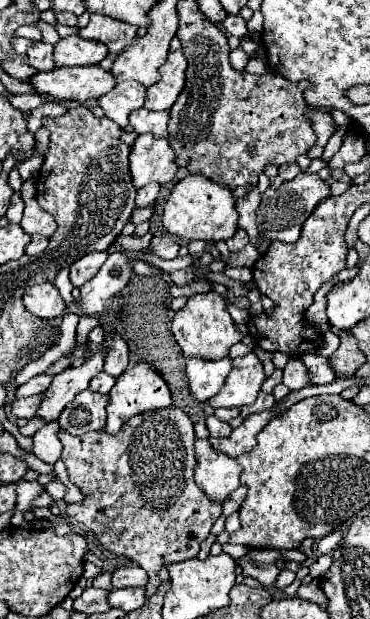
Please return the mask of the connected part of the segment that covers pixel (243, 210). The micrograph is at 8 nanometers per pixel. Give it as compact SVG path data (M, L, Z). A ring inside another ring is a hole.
M251 188L251 192L243 200L237 200L239 228L243 228L249 234L249 238L251 238L253 244L259 238L259 230L257 230L257 222L255 222L255 210L259 206L259 200L261 200L259 188Z

